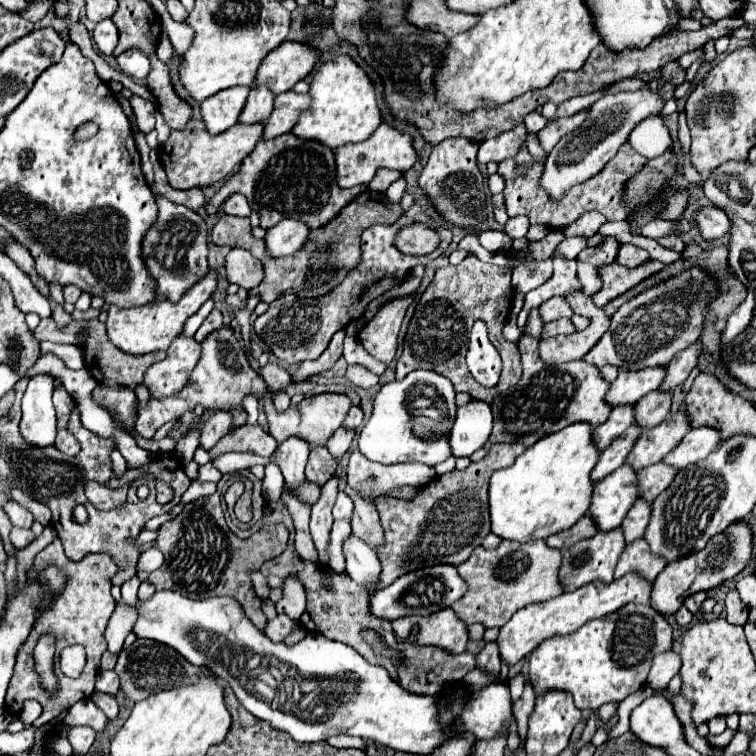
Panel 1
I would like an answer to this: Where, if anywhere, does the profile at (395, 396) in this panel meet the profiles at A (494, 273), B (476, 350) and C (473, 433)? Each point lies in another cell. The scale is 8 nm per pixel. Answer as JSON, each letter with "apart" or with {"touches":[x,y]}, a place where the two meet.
{"A":{"touches":[432,371]},"B":"apart","C":{"touches":[450,431]}}

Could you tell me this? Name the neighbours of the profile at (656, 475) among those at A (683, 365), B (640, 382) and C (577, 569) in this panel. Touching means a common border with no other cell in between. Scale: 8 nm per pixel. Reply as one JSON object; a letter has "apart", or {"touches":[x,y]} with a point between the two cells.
{"A":"apart","B":"apart","C":"apart"}

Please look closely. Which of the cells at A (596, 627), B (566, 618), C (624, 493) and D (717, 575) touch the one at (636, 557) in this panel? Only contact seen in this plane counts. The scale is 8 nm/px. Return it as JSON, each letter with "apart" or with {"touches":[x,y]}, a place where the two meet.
{"A":"apart","B":{"touches":[635,573]},"C":"apart","D":{"touches":[660,572]}}

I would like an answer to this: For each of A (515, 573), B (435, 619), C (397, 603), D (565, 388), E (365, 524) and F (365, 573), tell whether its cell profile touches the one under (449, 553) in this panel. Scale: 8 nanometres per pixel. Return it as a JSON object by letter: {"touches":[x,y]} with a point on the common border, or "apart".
{"A":{"touches":[469,555]},"B":"apart","C":{"touches":[416,570]},"D":{"touches":[498,443]},"E":{"touches":[381,526]},"F":{"touches":[381,568]}}

